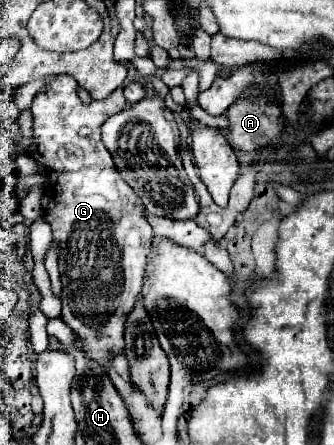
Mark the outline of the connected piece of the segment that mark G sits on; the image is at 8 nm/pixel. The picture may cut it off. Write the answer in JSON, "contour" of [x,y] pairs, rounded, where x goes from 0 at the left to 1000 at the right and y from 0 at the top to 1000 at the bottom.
{"contour":[[[174,169],[129,211],[111,211],[99,252],[99,324],[81,342],[111,369],[147,378],[135,436],[147,463],[135,494],[159,512],[189,629],[183,715],[225,742],[296,818],[374,778],[374,715],[422,661],[458,517],[392,418],[356,400],[326,337],[302,319],[308,274],[380,238],[368,193],[314,225],[249,234],[222,175]]]}

